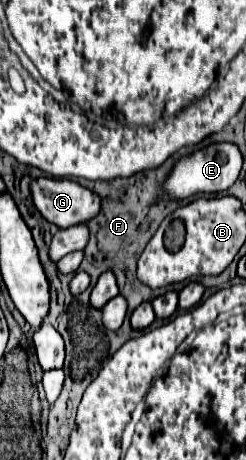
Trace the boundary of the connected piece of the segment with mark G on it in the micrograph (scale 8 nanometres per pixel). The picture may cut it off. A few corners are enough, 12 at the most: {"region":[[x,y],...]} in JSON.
{"region":[[38,178],[32,198],[58,228],[100,214],[100,196],[72,180]]}

